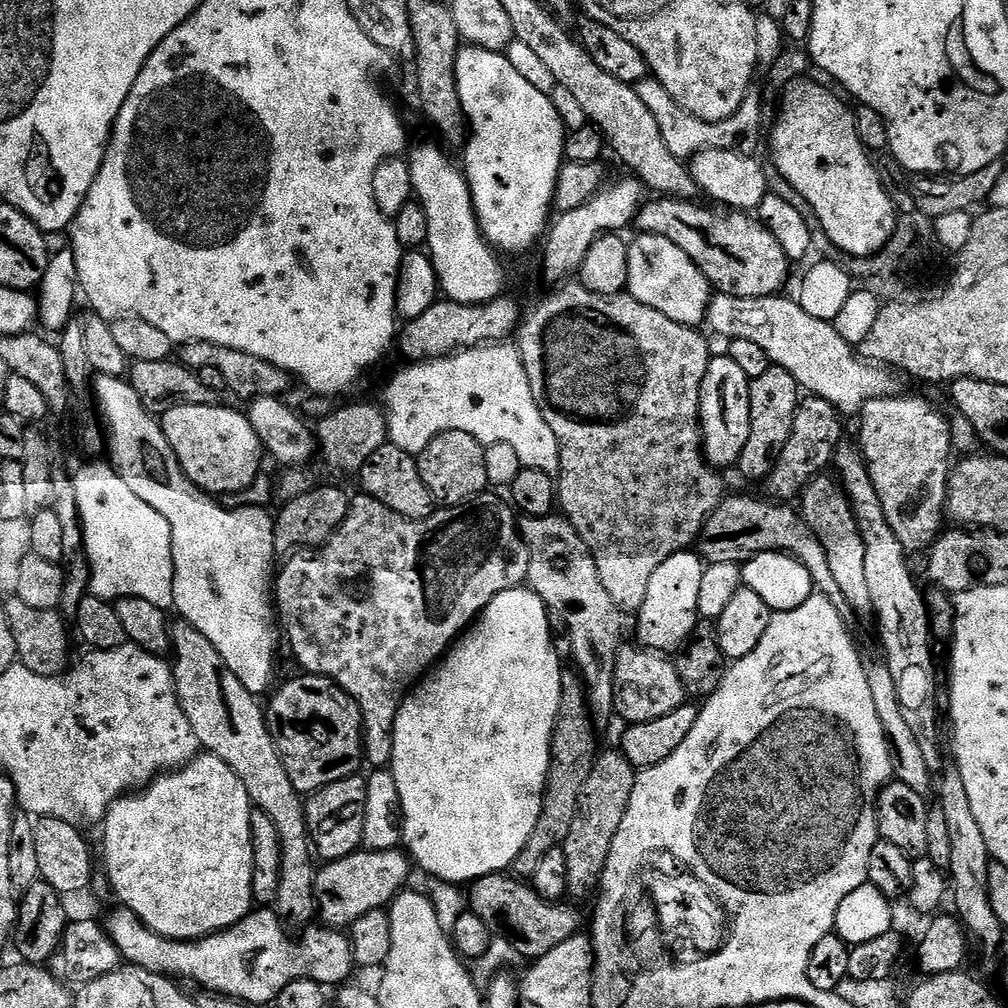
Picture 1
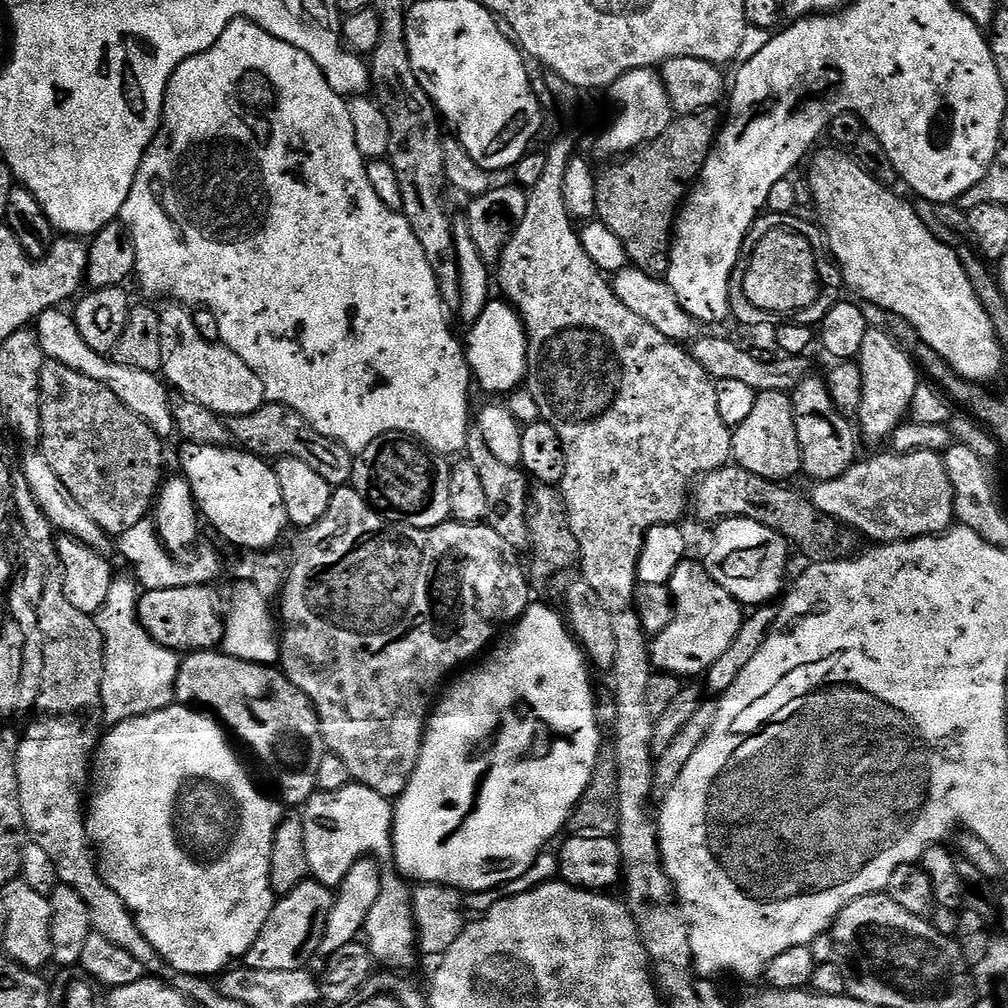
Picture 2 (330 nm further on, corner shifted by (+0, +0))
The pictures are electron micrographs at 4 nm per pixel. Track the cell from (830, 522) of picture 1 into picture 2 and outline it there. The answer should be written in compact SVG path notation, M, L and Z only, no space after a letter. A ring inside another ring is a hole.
M816 374L809 375L808 379L803 380L797 388L790 393L792 398L792 405L794 406L794 426L798 426L798 446L800 447L800 466L803 472L803 475L806 477L809 476L809 481L819 482L821 480L833 480L834 478L838 478L842 474L846 474L846 470L852 467L853 464L857 463L858 455L856 456L856 436L858 440L858 432L854 427L853 421L849 419L849 417L844 416L841 412L836 411L836 407L834 406L834 402L830 398L830 394L828 393L828 385L825 383L823 379L820 380L816 377Z

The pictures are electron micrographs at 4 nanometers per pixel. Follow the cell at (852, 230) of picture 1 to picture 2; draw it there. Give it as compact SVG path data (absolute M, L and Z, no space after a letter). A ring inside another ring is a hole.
M822 148L811 157L812 165L810 160L806 177L813 191L814 211L820 215L818 224L823 239L828 239L828 248L840 263L838 272L843 283L847 287L849 284L865 305L873 304L880 312L893 312L906 318L906 322L918 330L920 341L937 352L965 381L994 379L1004 364L1006 352L1000 346L994 322L990 322L989 313L982 306L955 247L942 243L934 233L926 230L915 207L907 204L902 197L895 196L891 187L870 178L870 174L866 174L866 170L862 170L859 162L849 153L847 156L836 148Z

